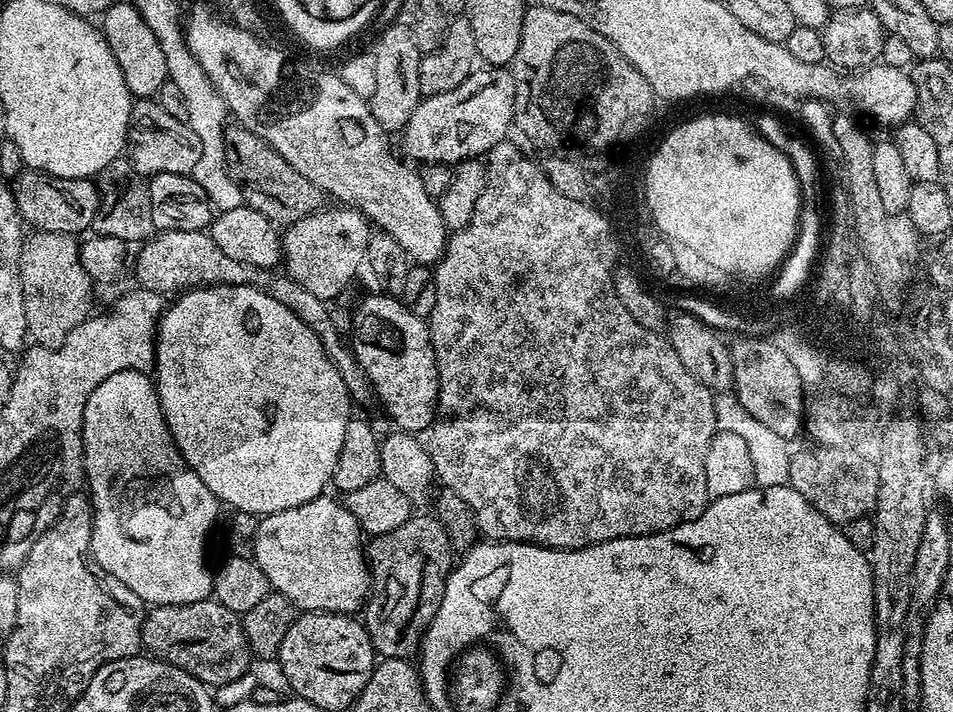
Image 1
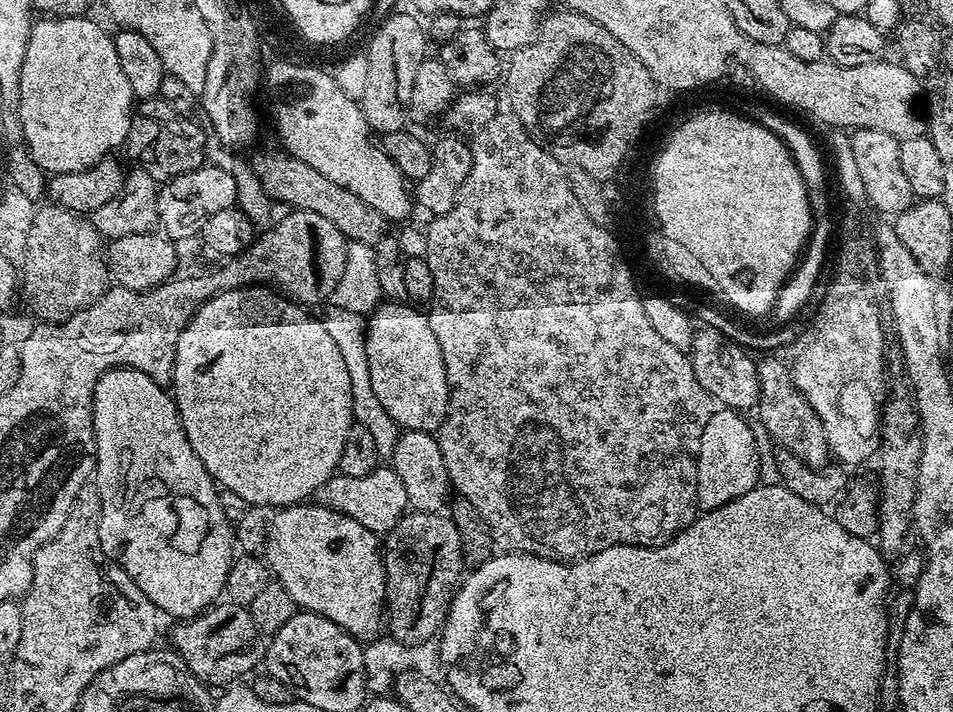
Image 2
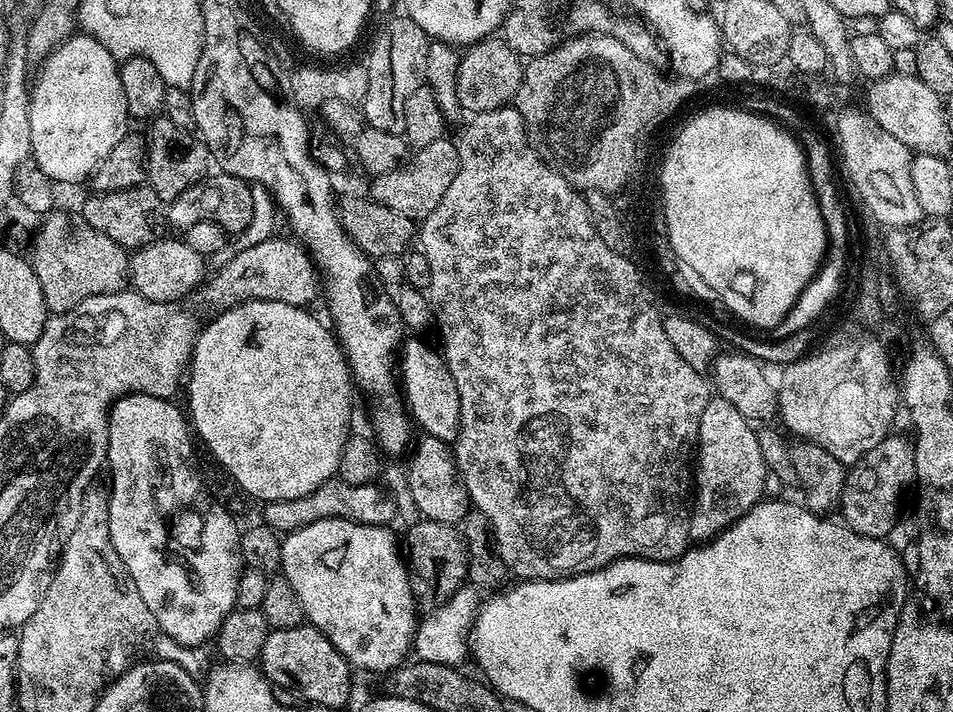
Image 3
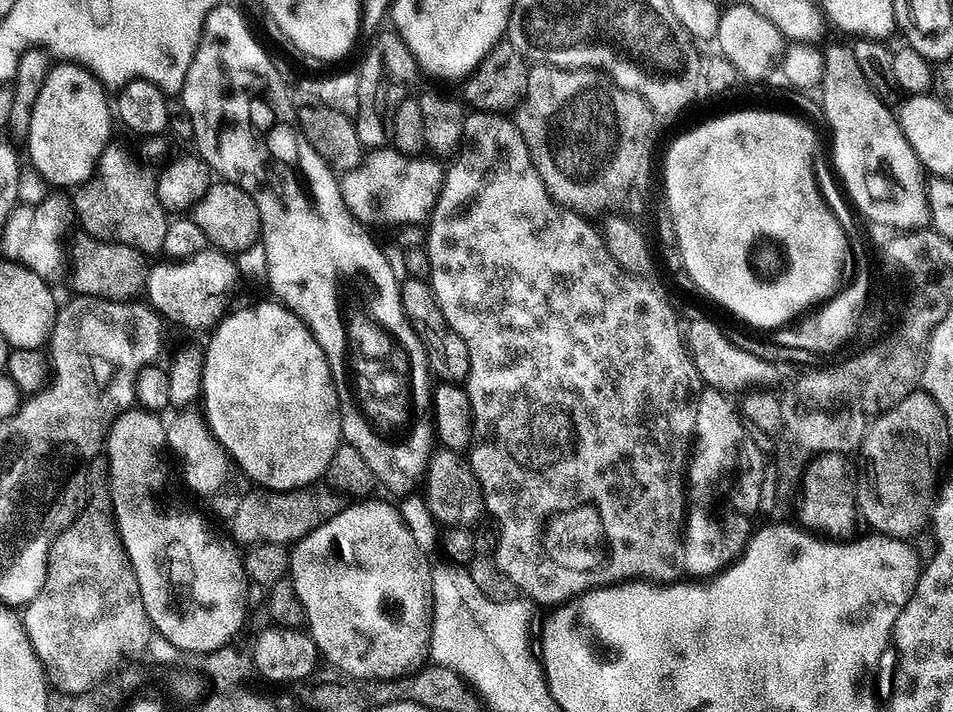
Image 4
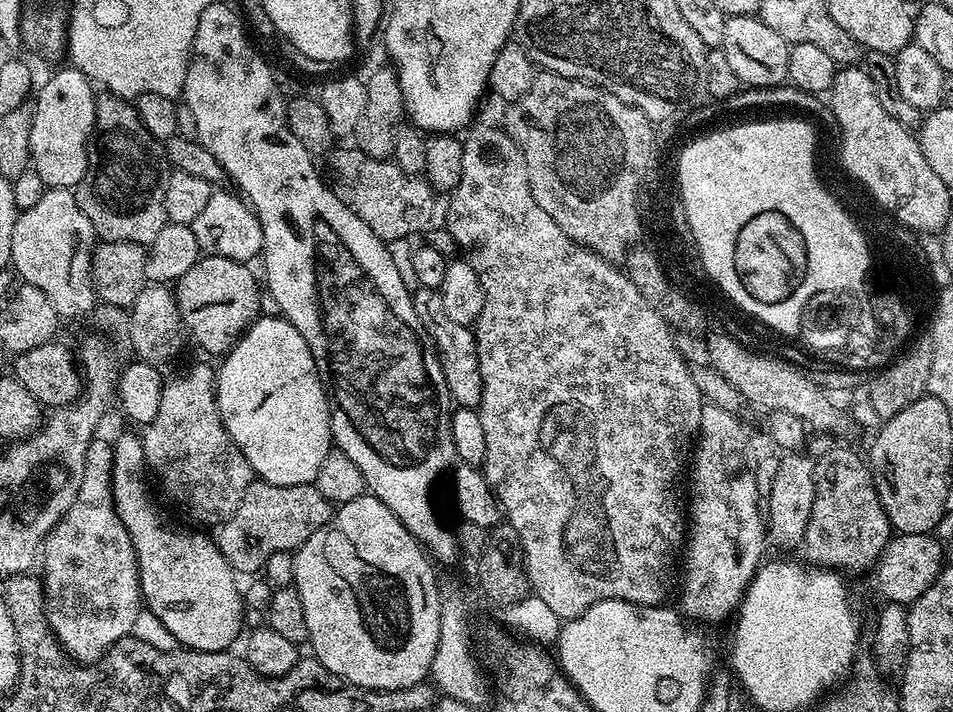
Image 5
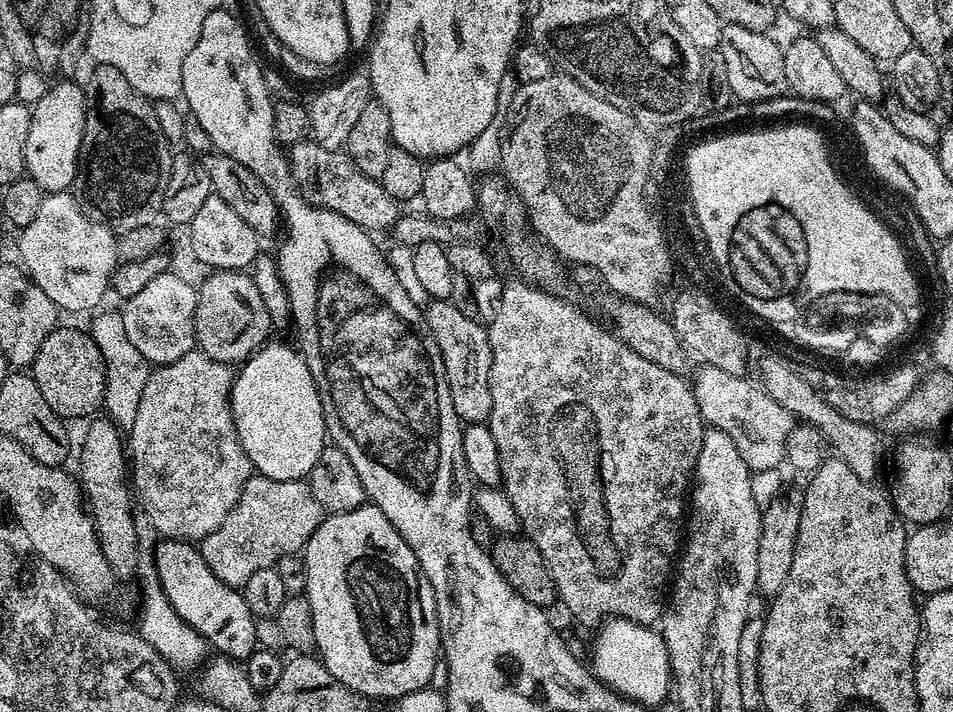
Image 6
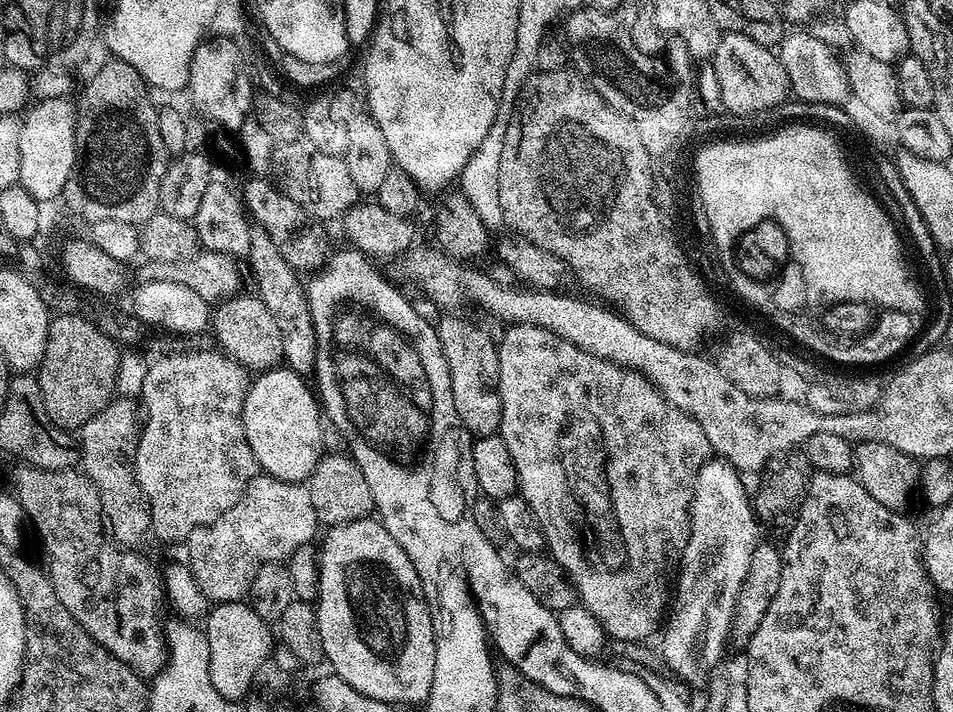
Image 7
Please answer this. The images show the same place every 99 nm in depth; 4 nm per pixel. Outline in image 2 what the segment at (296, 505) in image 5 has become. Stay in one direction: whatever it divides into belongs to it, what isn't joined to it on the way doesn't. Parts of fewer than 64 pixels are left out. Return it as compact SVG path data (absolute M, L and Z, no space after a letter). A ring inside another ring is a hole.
M381 466L362 478L346 478L339 474L321 486L315 494L315 503L323 508L334 510L346 518L354 518L366 530L377 534L386 534L398 526L398 522L409 511L406 489L402 486L402 478L398 478L391 466Z

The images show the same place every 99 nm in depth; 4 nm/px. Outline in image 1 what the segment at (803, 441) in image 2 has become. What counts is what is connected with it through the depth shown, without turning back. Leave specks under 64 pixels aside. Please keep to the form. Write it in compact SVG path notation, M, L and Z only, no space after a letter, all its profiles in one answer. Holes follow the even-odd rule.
M751 334L741 340L731 341L732 388L738 402L742 404L767 429L792 442L805 427L804 405L800 400L799 381L796 372L781 352L768 344L756 343Z

